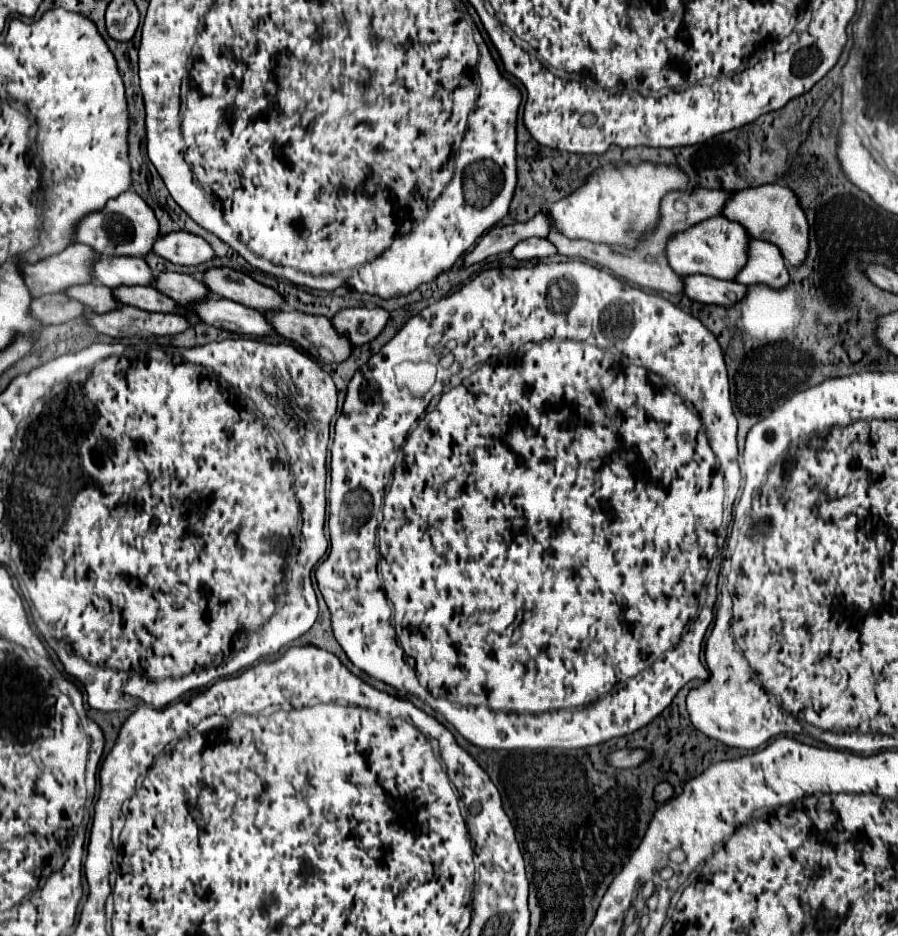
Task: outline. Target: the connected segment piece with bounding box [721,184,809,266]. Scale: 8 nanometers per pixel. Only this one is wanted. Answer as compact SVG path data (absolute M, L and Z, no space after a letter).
M765 184L765 186L733 192L729 196L729 200L725 202L721 216L725 216L731 222L741 224L751 238L775 244L779 248L781 256L791 266L799 266L805 260L805 248L807 248L807 240L809 240L807 220L805 220L801 206L797 204L795 194L787 186Z

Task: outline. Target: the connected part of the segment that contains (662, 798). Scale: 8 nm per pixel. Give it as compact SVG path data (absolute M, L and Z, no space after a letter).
M657 784L653 794L655 794L655 796L653 796L653 800L655 800L655 802L659 802L659 804L663 804L663 802L667 802L667 800L673 796L673 788L671 788L669 784Z

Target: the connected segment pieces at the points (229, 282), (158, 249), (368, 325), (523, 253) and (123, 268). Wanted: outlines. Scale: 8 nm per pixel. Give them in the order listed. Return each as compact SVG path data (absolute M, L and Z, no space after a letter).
M209 268L203 274L203 284L211 294L239 302L253 310L265 312L269 308L283 306L283 298L275 290L255 282L251 276L233 268Z
M185 230L159 236L153 244L153 254L181 266L197 266L215 256L211 246L201 236L195 236Z
M345 308L331 318L331 324L337 334L347 334L353 346L361 346L383 330L387 318L389 312L383 308Z
M529 238L521 240L517 248L511 250L511 256L515 260L531 260L531 258L547 258L555 256L557 252L553 250L553 244L549 244L545 238Z
M99 256L93 264L93 280L107 286L149 286L155 272L145 264L141 256Z

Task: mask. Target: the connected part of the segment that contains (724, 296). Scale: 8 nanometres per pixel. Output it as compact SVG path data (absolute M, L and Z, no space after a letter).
M703 274L681 276L681 280L683 280L683 294L697 302L733 306L737 300L741 300L741 296L745 296L745 286L733 280L719 280Z

